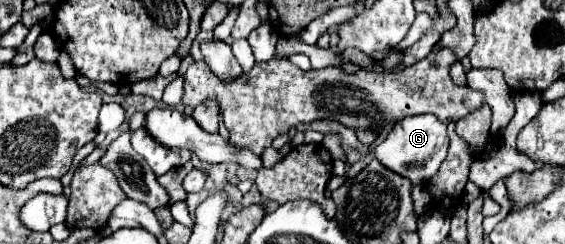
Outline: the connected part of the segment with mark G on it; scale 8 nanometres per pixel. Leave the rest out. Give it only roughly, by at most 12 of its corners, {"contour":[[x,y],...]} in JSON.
{"contour":[[398,120],[374,144],[376,160],[424,184],[446,158],[446,124]]}

